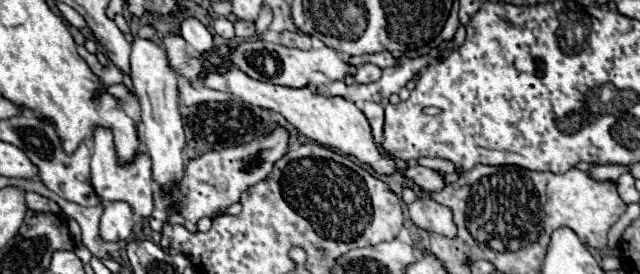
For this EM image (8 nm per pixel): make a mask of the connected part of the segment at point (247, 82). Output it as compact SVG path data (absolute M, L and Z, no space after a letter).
M207 67L207 77L201 81L209 89L229 93L229 95L233 95L233 97L237 97L249 105L281 113L305 137L309 137L309 139L313 139L325 147L341 149L343 153L353 155L359 161L371 165L381 175L391 175L395 171L395 161L389 155L381 153L379 147L373 143L371 127L369 127L365 115L361 113L361 109L353 101L347 101L345 97L323 97L323 95L315 93L315 87L311 87L311 85L305 85L303 89L291 89L291 87L273 85L267 81L255 81L255 79L247 77L245 73L241 73L239 69L231 69L225 75L217 75L213 71L213 67Z

